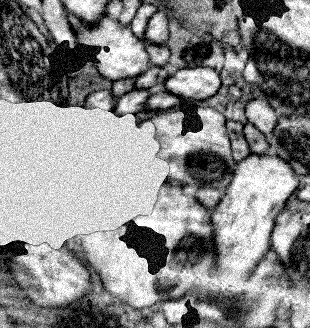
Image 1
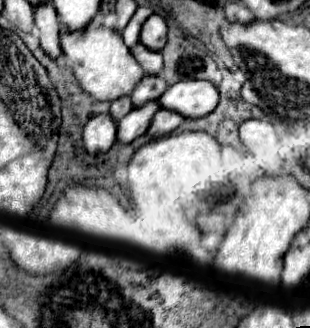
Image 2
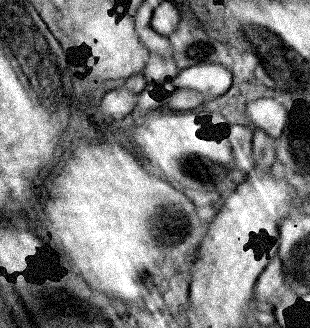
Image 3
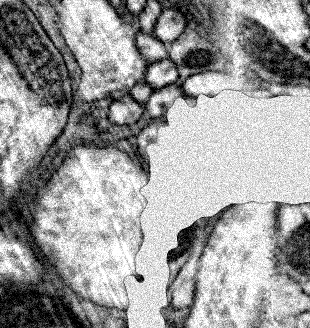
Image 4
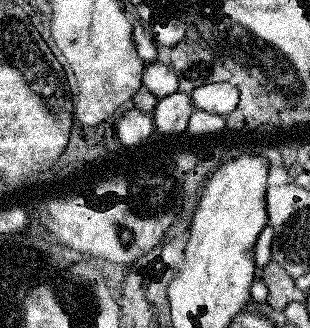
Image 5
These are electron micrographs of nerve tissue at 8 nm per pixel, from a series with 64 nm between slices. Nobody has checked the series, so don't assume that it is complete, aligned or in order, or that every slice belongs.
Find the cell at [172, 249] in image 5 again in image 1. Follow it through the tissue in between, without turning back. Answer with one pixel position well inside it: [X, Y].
[175, 312]

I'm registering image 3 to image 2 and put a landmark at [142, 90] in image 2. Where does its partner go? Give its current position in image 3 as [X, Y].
[154, 73]

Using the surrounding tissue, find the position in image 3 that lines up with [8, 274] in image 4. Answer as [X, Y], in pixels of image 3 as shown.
[14, 264]

